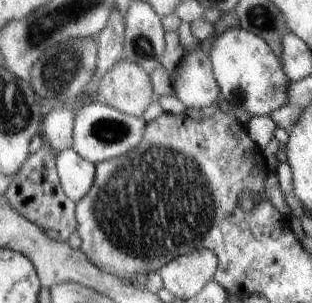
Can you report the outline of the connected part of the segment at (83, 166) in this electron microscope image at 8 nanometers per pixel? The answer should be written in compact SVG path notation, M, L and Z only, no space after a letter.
M74 147L58 153L58 168L66 192L73 201L85 199L98 176L98 165L85 159Z

